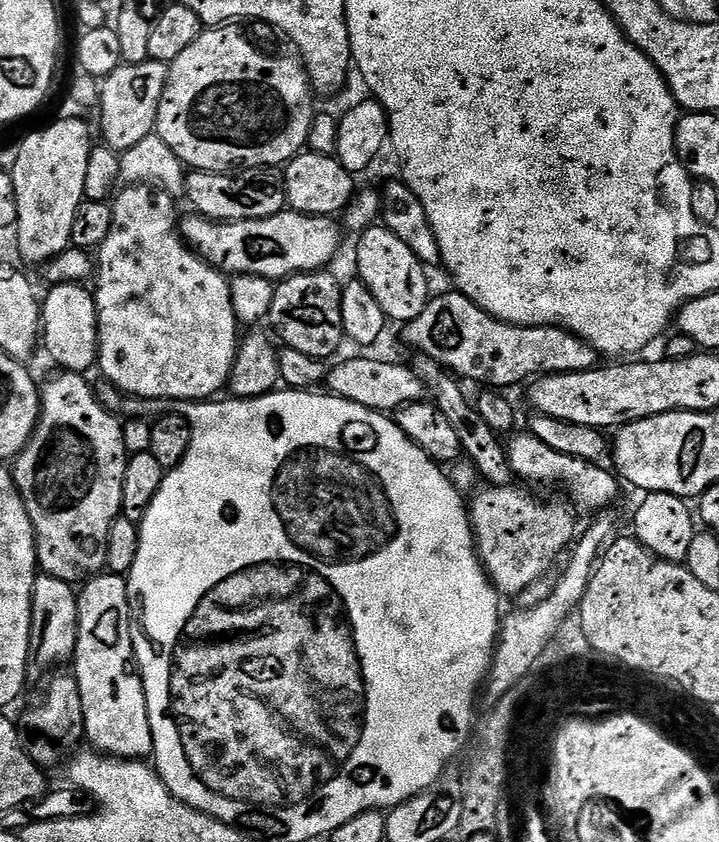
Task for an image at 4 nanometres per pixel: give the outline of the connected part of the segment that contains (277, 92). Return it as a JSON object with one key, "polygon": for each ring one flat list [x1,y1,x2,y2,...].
{"polygon":[[212,26,207,30,201,31,200,37,194,42,194,46,186,46,186,50,182,50,182,54,178,54,178,58,174,58,174,62,168,69,168,77,166,78,166,86,162,90,162,102,158,102,158,118,156,119,155,135,162,138,162,142,166,142,166,146,170,146,170,150,174,150,174,154,184,164,185,169,195,170,197,172,219,172,221,174,227,173,229,170,251,170,254,168,276,168,277,166,287,165,288,161,293,160,295,156,300,155,305,151,308,143,308,135,310,134,310,126,312,120,316,117,318,105,315,104,314,93,312,91,312,83,308,80,308,69,304,67,299,59,287,60,284,56,267,56,264,52,259,52,242,33,239,32,239,27,236,26]]}

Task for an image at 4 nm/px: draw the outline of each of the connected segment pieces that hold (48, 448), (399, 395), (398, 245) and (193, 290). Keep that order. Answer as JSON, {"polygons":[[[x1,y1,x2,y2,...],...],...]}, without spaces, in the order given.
{"polygons":[[[61,371,60,376,56,376,48,385,43,385,40,394,40,418,36,421,36,429,32,432,28,444,15,457,14,479,16,489,20,492,20,496,24,499,26,510,30,514,30,522,36,531,36,558,39,567,43,569,47,575,54,578,62,578,67,584,76,586,81,582,87,582,94,576,101,575,106,568,106,542,110,538,110,526,121,515,120,507,122,506,122,478,126,474,126,466,128,465,129,452,126,450,126,442,124,441,123,423,111,411,104,408,97,399,97,393,94,391,93,385,90,386,84,381,85,377,78,372]],[[364,356,357,360,344,360,341,364,333,363,326,377,326,388,333,396,385,414,395,413,396,409,405,408,426,396,425,381,407,363,391,364,388,360,367,360]],[[386,227,365,228,357,240,360,240,356,244,358,279,368,287,370,294,374,294,374,298,378,298,378,306,382,306,389,321,407,322,418,318,430,299,428,276,424,273,427,272,426,265,416,257,414,250,410,250,410,246,406,246,406,242,402,242,402,238,398,238,398,234,390,234]],[[129,184,121,187,111,201,112,221,110,234,106,234,106,242,98,249,98,267,94,273,94,295,96,298,96,317,98,318,98,338,100,339,99,371,104,371,103,379,129,396,140,396,141,401,152,399,180,399,203,401,215,397,225,391,230,370,234,366,238,347,238,321,234,314,234,306,230,302,230,280,219,268,209,264,200,257,200,253,184,243,178,227,176,204,173,193,165,192,159,186,151,184]]]}

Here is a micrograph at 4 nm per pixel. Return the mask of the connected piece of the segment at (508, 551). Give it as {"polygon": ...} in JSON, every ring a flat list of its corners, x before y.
{"polygon":[[484,486,470,500,476,555,479,556,484,571,488,573,489,580,495,584,497,593,512,598,519,597,521,592,537,583,555,562,556,555,573,543,578,532,566,505,543,504,516,487]]}

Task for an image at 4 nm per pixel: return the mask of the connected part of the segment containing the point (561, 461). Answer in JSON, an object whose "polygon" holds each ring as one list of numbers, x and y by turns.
{"polygon":[[527,430,519,432,517,431,506,444,513,477,520,479,521,476,522,479,529,480,532,484,561,484,566,491,573,492,580,499,580,504,586,511,596,512,592,514,603,513,615,502,616,495,619,494,620,488,622,489,622,484,611,471,607,472,607,467,591,464,582,458,558,454,554,450,550,450,550,446,546,446,546,442,534,438,531,432]]}

